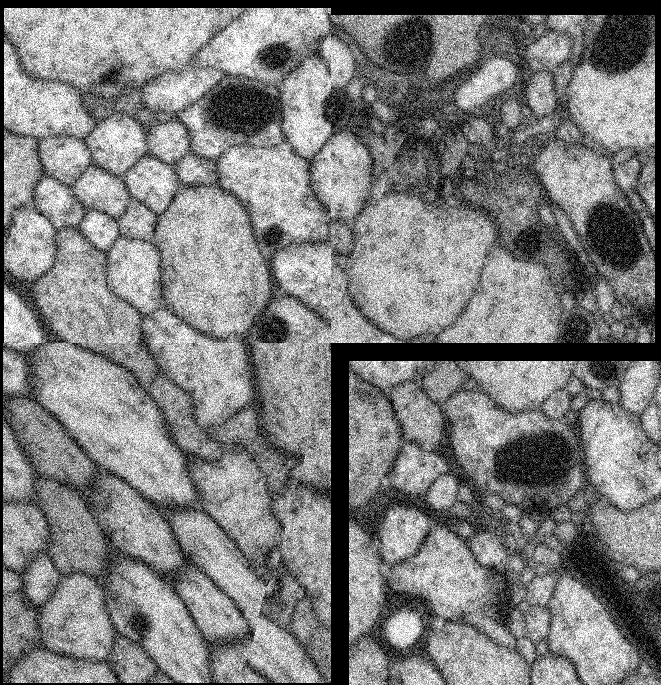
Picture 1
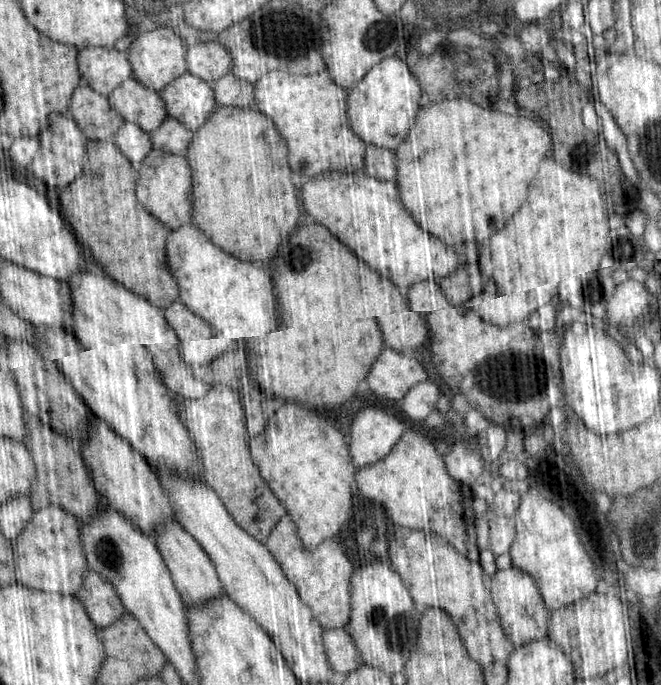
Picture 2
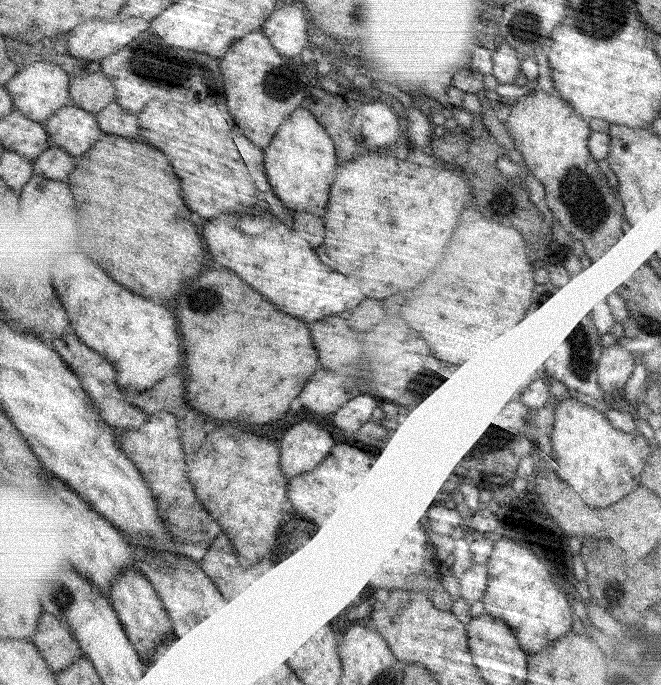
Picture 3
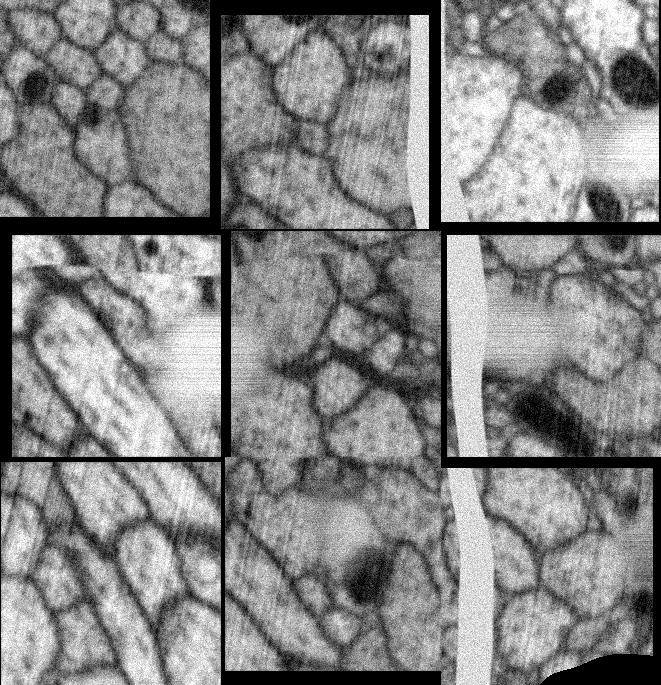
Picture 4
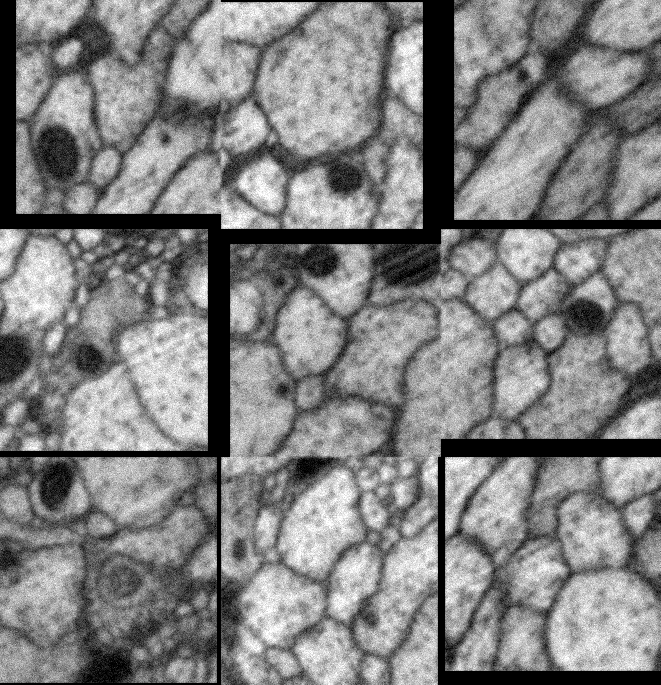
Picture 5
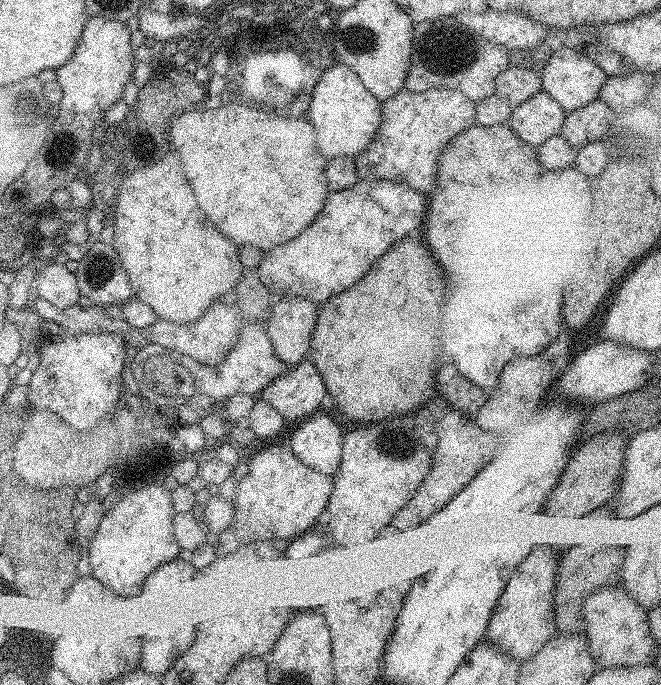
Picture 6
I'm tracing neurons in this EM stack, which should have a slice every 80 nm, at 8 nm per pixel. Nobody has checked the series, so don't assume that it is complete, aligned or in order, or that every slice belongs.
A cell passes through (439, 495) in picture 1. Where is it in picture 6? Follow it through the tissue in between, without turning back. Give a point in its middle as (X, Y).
(265, 422)

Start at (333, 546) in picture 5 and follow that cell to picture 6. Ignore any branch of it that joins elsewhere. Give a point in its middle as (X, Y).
(137, 535)

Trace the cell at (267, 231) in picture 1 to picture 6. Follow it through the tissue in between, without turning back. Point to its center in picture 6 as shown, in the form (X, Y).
(414, 127)

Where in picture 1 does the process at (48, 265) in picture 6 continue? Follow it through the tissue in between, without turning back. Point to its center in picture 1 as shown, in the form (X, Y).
(639, 381)

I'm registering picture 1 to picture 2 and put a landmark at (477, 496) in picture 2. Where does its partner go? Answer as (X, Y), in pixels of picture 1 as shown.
(512, 581)

